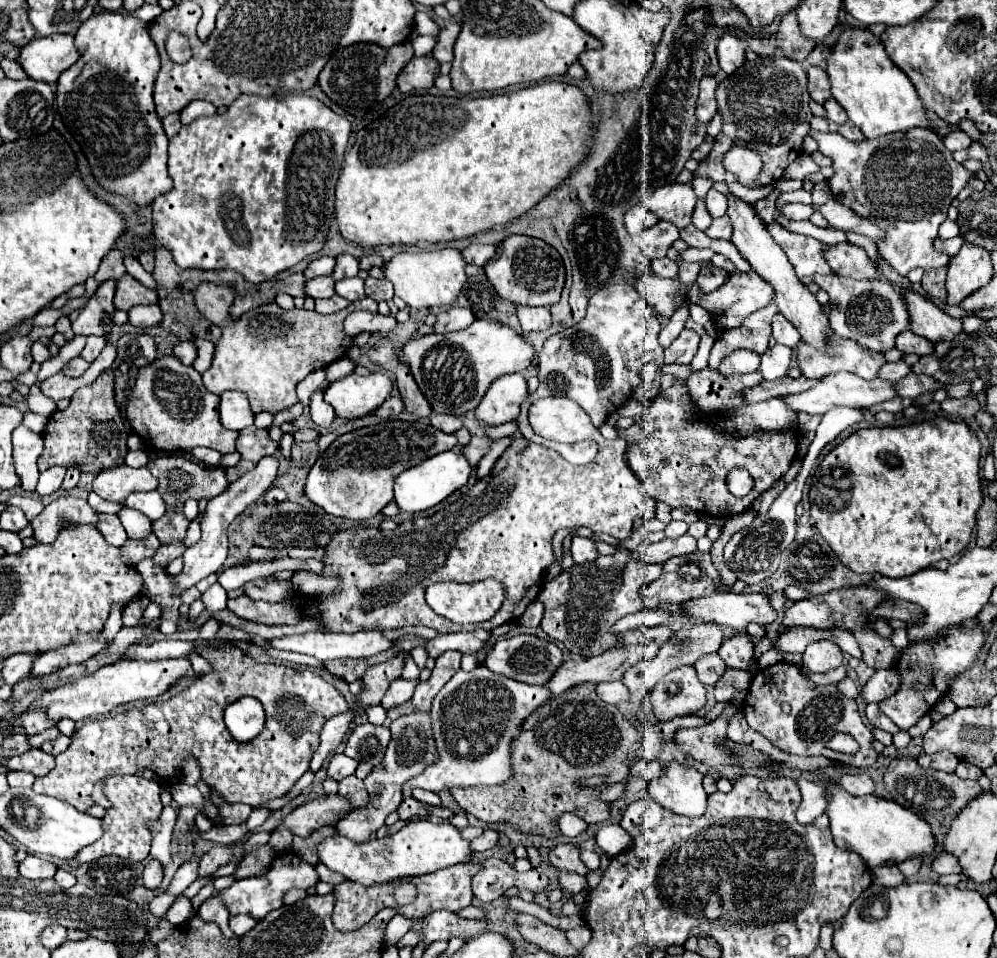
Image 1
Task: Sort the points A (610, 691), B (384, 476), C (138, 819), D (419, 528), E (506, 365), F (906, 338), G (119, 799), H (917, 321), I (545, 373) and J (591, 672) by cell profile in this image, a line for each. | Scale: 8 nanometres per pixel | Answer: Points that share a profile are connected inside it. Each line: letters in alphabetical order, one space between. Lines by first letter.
A
B
C G
D
E
F
H
I
J

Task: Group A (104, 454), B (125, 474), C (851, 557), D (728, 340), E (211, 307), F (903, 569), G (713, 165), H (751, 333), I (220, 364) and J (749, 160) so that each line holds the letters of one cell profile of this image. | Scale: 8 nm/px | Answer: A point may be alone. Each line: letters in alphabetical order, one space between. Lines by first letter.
A
B
C F
D H
E I
G
J

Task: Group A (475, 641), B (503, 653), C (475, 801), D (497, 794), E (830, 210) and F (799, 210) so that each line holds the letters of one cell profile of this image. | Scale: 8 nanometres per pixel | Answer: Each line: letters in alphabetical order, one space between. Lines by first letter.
A
B
C D
E
F

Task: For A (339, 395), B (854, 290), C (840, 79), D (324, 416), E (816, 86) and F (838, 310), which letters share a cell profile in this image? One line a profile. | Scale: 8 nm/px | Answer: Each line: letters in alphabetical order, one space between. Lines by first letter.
A
B F
C
D
E

